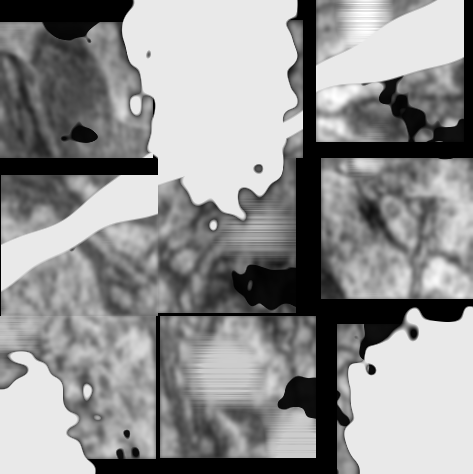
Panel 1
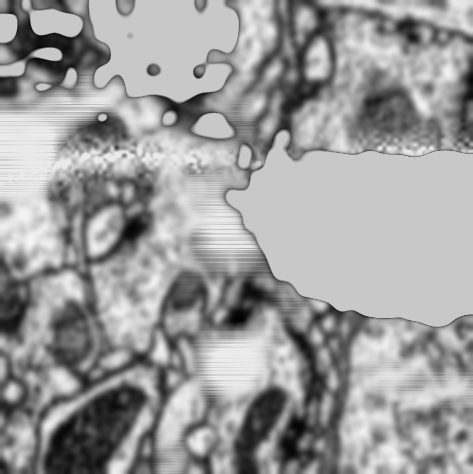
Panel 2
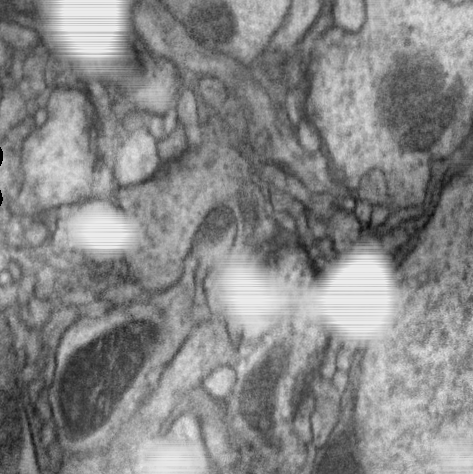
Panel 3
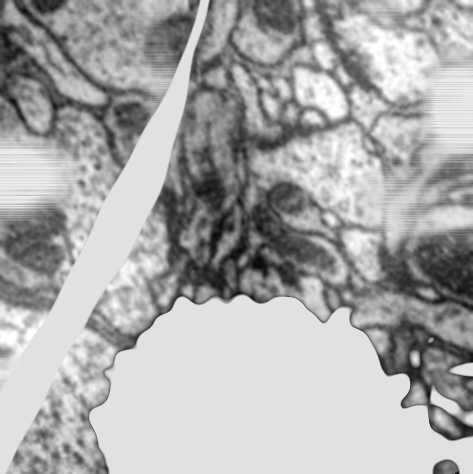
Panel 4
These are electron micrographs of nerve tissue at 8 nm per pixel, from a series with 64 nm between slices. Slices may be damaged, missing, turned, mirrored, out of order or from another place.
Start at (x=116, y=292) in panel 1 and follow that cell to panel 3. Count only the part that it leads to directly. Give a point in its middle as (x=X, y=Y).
(x=390, y=241)

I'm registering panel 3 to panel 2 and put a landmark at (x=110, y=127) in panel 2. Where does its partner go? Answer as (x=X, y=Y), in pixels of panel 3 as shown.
(x=137, y=55)

